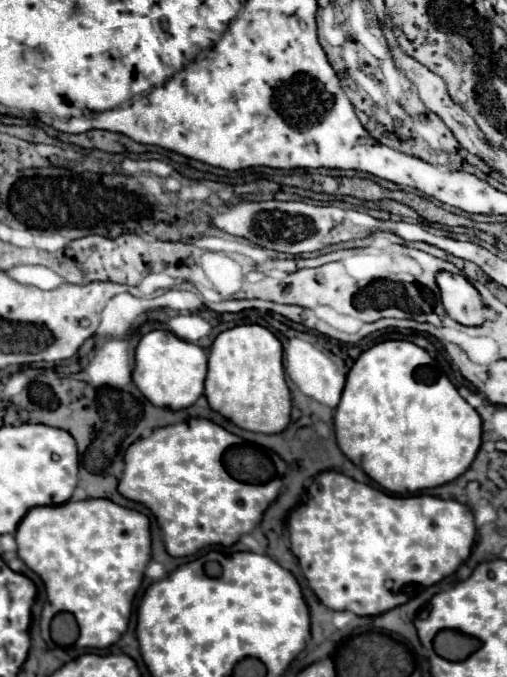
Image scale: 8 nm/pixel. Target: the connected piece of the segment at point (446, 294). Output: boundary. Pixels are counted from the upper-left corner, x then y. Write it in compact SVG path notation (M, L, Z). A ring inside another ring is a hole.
M438 273L436 283L442 293L446 313L468 327L480 327L484 323L484 303L474 285L458 273Z

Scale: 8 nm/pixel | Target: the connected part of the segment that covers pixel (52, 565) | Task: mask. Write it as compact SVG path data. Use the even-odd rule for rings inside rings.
M108 499L68 501L62 505L34 507L16 529L18 557L44 581L46 595L56 613L68 611L76 617L80 637L76 647L106 649L114 645L128 627L132 599L142 583L144 567L150 561L150 521L146 515L114 505Z

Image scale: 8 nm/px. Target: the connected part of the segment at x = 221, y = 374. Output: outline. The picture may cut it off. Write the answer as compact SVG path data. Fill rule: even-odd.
M260 325L222 331L210 347L204 395L214 411L246 431L266 435L284 431L290 423L292 401L284 379L280 341Z

